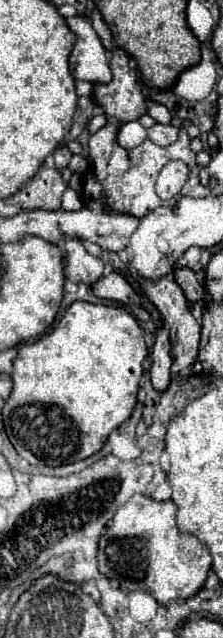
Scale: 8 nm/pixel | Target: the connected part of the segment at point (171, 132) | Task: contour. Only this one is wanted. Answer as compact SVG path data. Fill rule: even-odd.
M155 125L153 129L149 129L149 139L161 147L171 145L173 141L177 141L177 137L179 137L179 129L173 125Z

